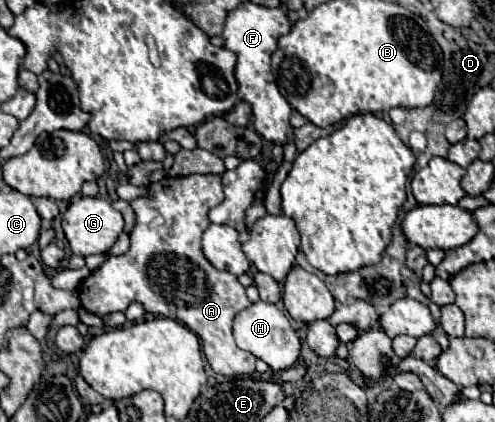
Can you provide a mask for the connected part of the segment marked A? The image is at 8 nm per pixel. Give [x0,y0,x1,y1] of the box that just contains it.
[78,175,256,377]

